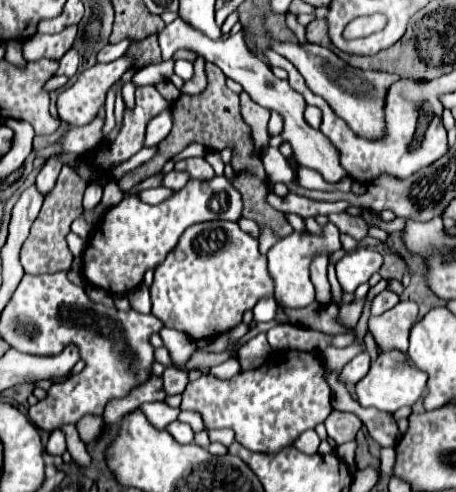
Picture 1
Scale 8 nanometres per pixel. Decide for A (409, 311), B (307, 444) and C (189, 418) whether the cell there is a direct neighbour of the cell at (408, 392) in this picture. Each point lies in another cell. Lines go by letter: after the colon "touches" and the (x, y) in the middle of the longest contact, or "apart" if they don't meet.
A: touches (393, 349)
B: apart
C: apart

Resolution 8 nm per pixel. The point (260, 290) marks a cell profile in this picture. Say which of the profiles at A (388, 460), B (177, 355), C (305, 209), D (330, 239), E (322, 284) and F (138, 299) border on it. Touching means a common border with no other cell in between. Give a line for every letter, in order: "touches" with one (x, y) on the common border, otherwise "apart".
A: apart
B: touches (181, 331)
C: apart
D: touches (270, 274)
E: apart
F: touches (150, 299)

